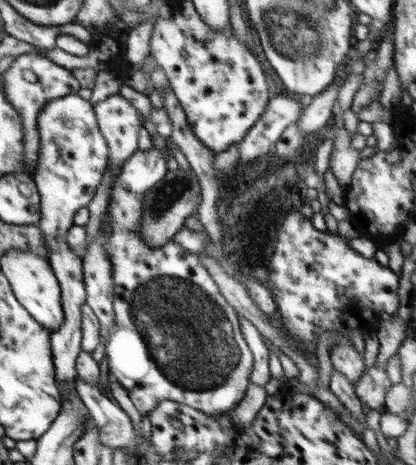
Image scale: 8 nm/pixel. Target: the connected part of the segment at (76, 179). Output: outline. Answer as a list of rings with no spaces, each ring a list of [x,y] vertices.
[[[76,94],[44,102],[38,116],[39,160],[31,177],[39,193],[40,219],[36,224],[42,232],[47,259],[62,289],[63,315],[66,317],[58,330],[50,332],[51,354],[54,356],[56,383],[67,386],[76,379],[76,359],[82,350],[82,307],[85,289],[82,283],[82,260],[64,241],[66,231],[72,228],[77,209],[92,199],[100,177],[106,169],[108,149],[98,130],[93,105]]]

